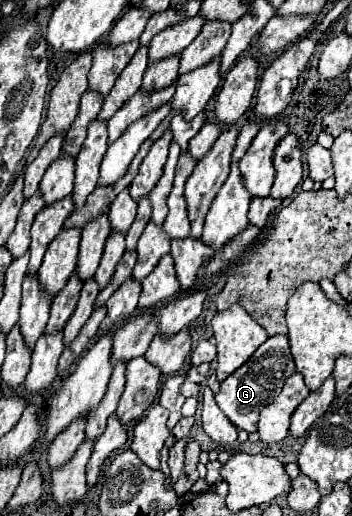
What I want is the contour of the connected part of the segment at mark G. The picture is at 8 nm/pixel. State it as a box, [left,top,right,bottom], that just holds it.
[214,334,296,432]

